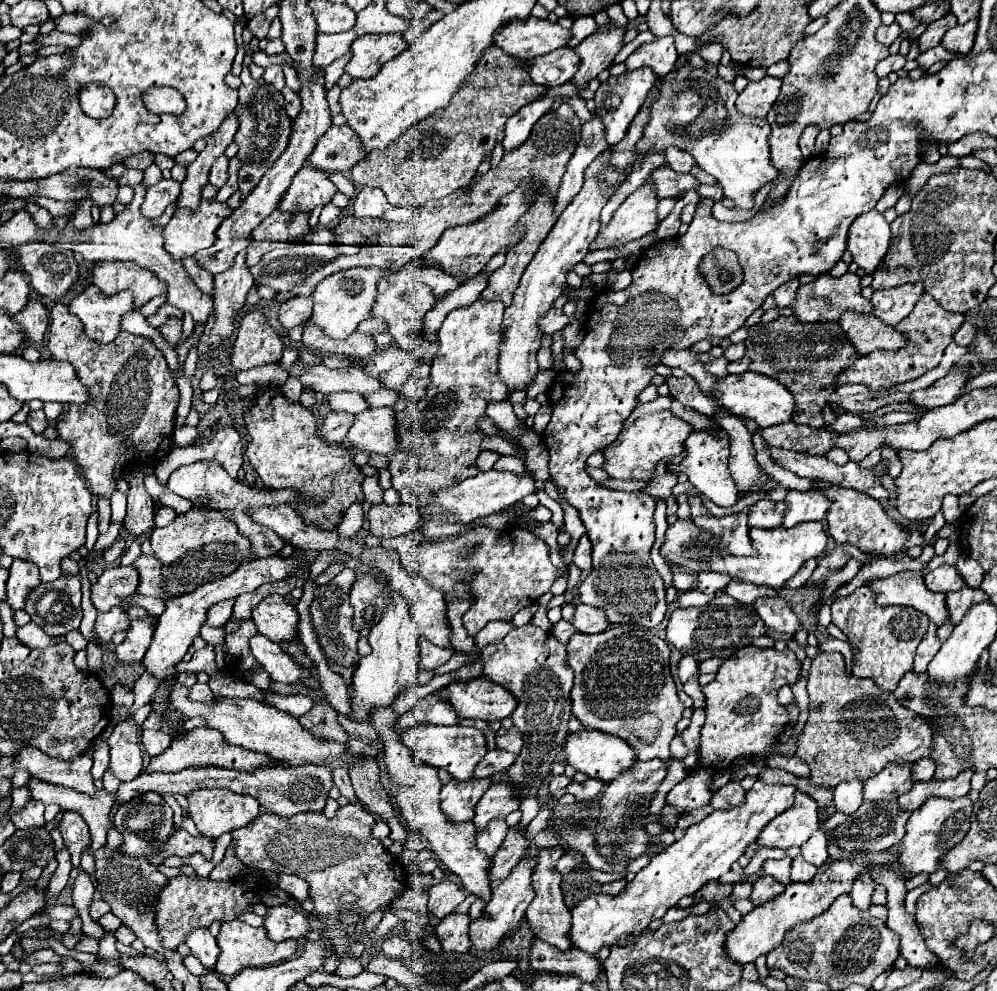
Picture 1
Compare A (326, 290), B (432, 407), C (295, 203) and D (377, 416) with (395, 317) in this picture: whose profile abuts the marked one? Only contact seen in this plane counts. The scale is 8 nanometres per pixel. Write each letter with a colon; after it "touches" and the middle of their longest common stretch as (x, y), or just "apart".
A: touches (376, 293)
B: touches (434, 353)
C: apart
D: apart

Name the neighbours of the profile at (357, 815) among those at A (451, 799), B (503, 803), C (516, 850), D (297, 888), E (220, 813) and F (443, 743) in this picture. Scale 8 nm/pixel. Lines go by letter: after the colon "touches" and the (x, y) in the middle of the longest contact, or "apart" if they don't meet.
A: apart
B: apart
C: apart
D: touches (300, 878)
E: touches (246, 823)
F: apart

